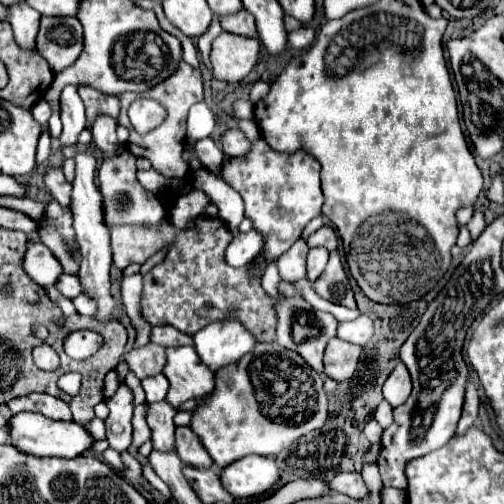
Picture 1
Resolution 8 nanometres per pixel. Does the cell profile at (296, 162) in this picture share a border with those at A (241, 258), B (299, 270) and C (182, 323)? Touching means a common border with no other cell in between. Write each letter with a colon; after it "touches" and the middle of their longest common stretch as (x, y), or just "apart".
A: touches (262, 245)
B: touches (288, 249)
C: touches (251, 274)

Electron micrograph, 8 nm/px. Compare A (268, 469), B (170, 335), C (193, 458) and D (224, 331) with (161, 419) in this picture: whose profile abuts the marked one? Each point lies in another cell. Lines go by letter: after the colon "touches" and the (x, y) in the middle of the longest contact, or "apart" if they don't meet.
A: apart
B: apart
C: touches (174, 438)
D: apart

